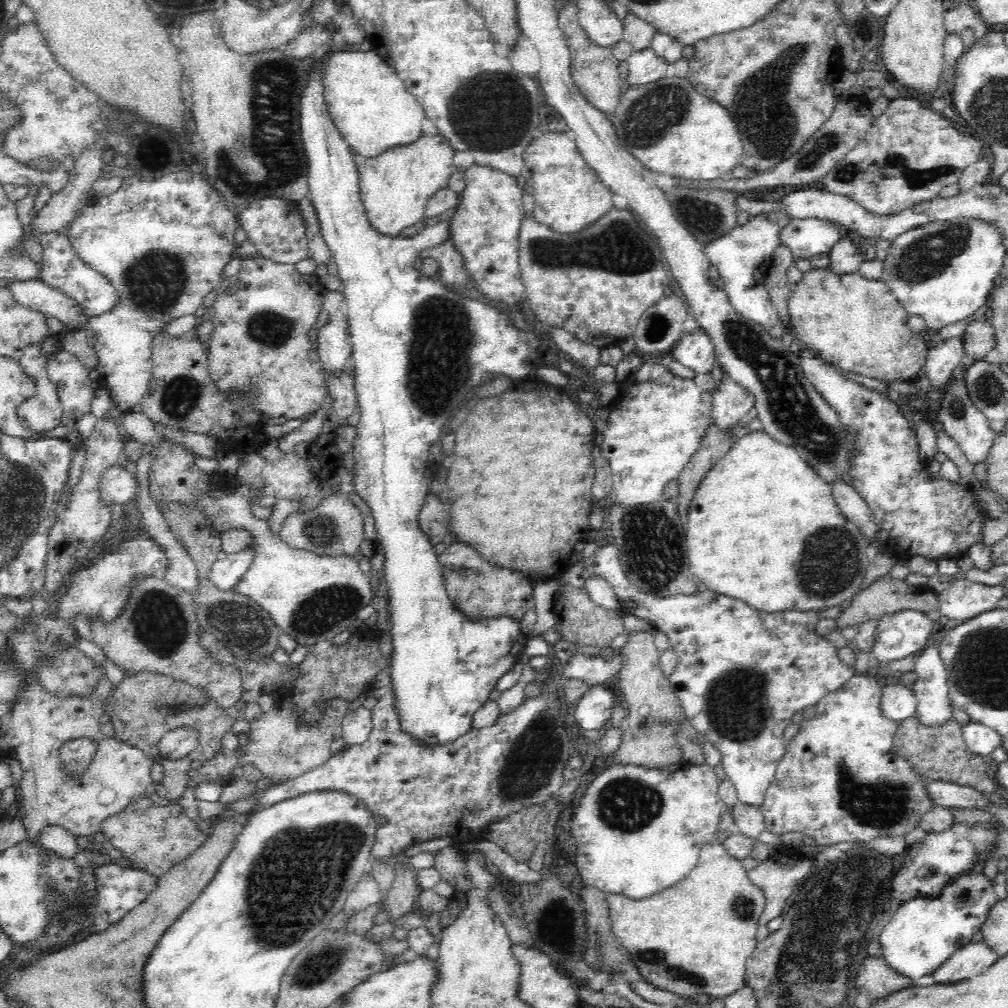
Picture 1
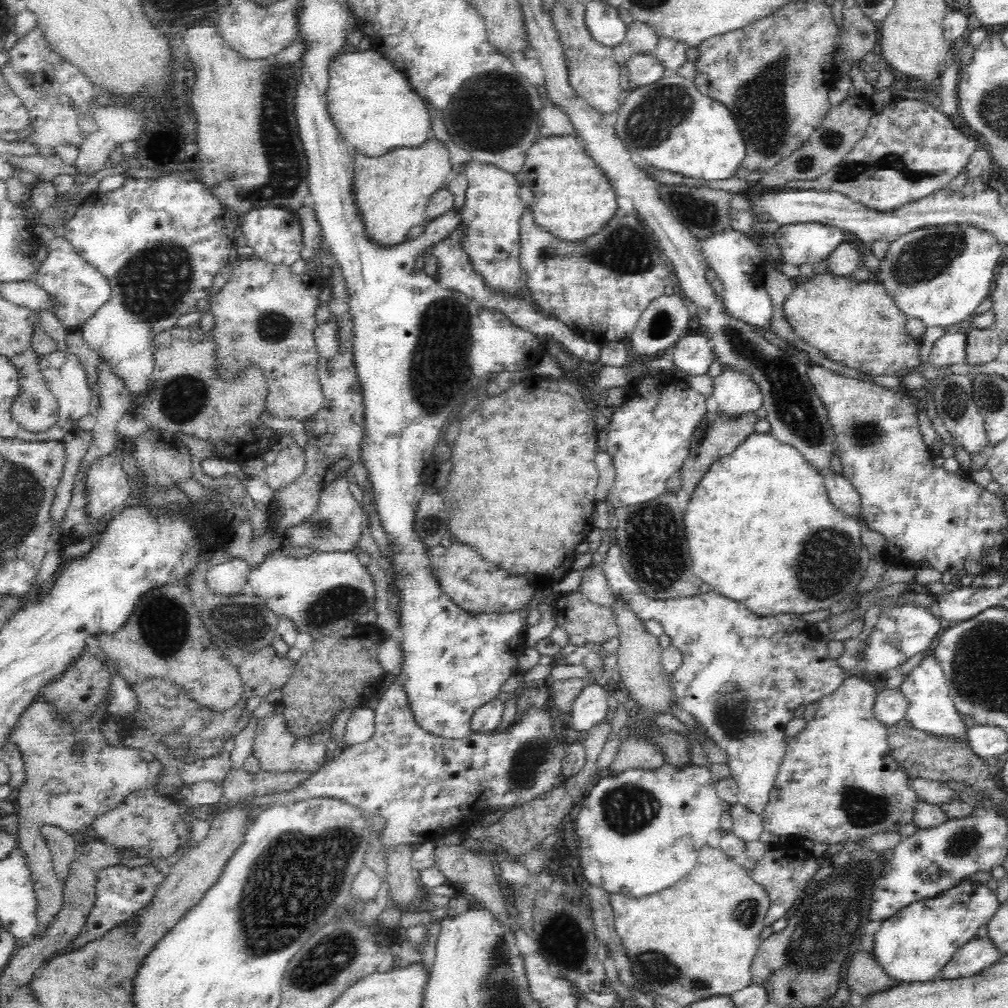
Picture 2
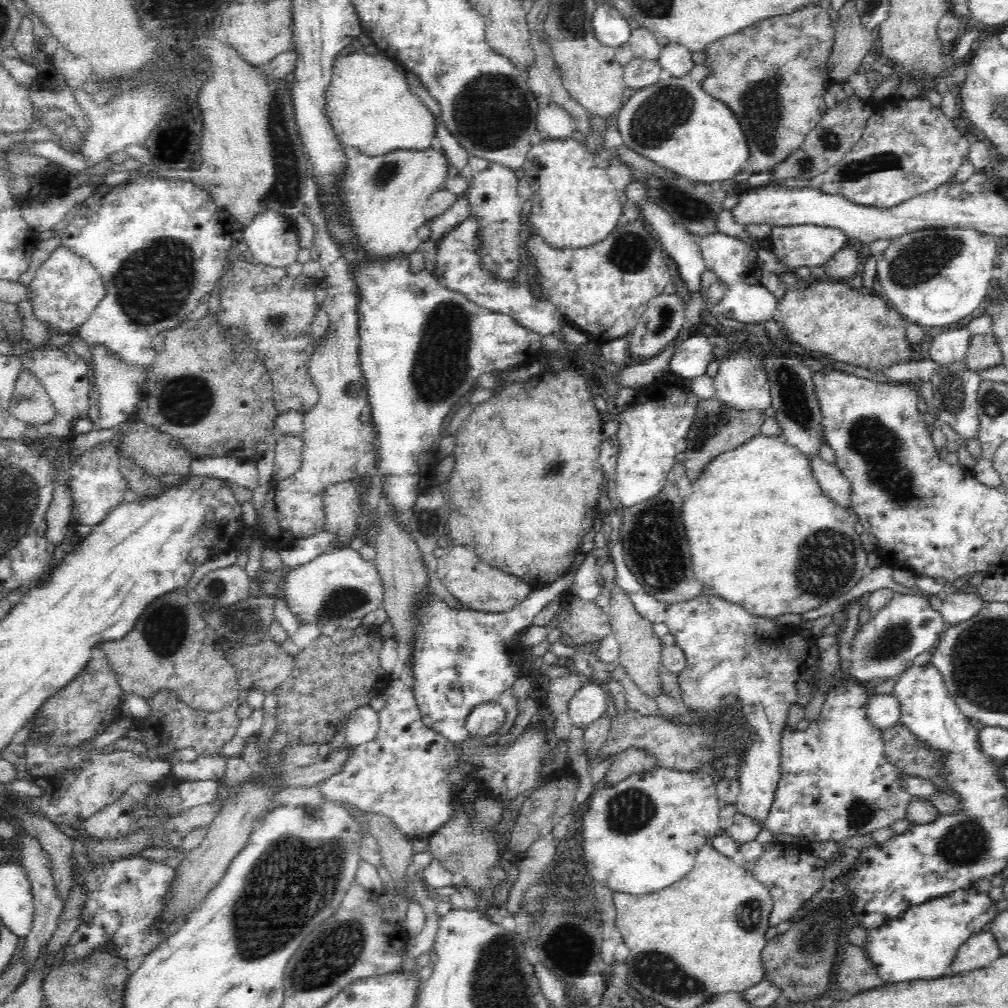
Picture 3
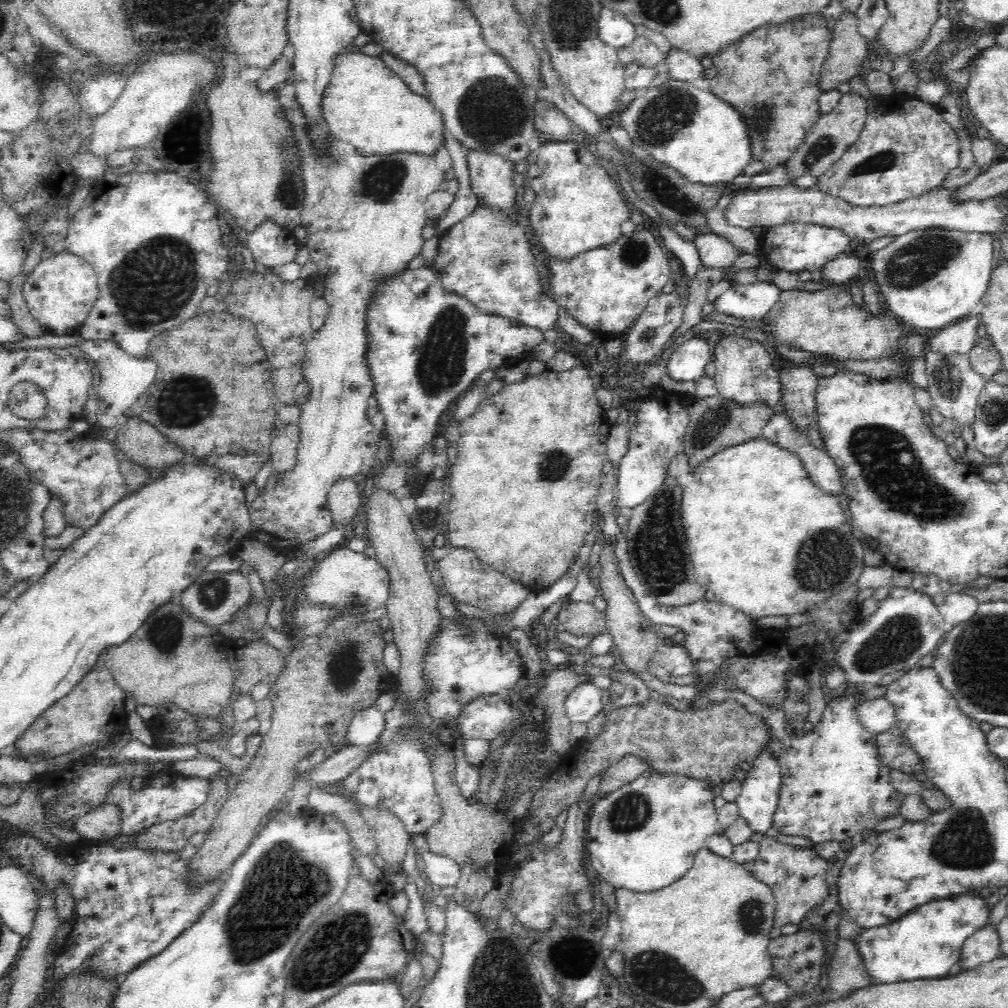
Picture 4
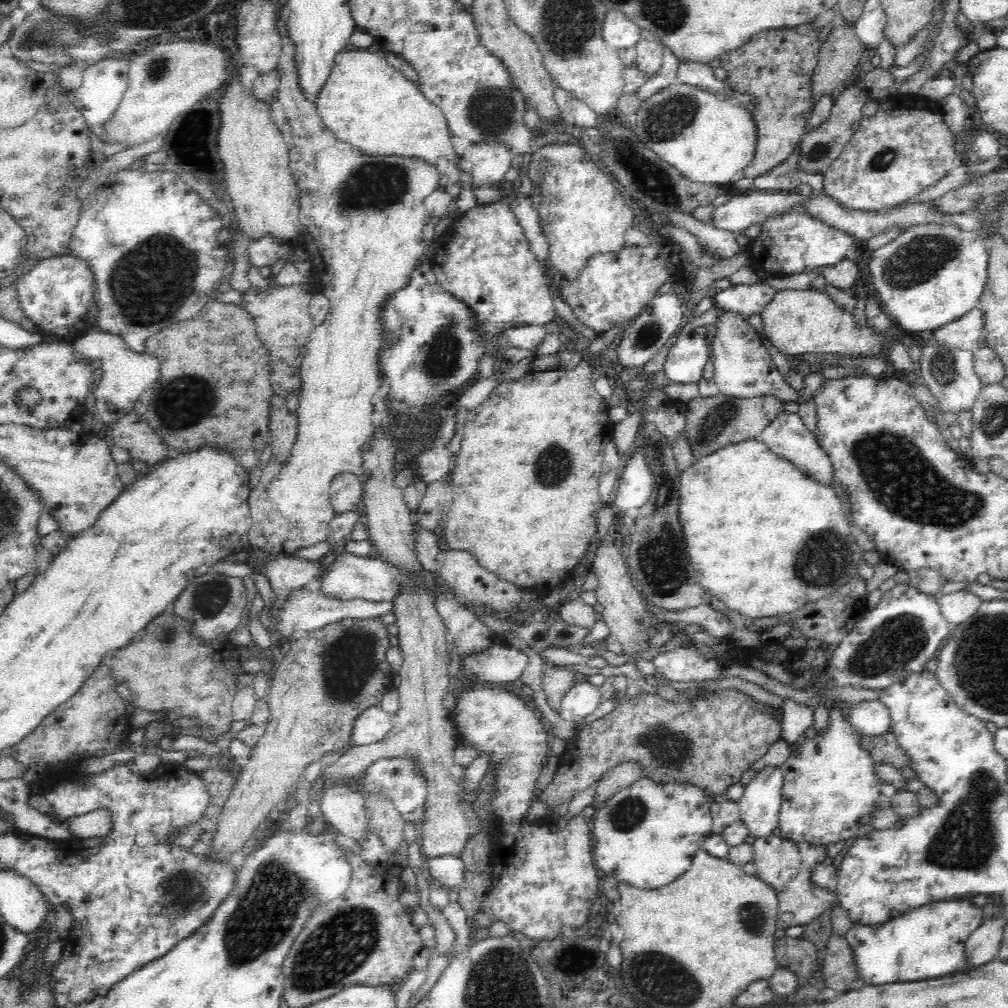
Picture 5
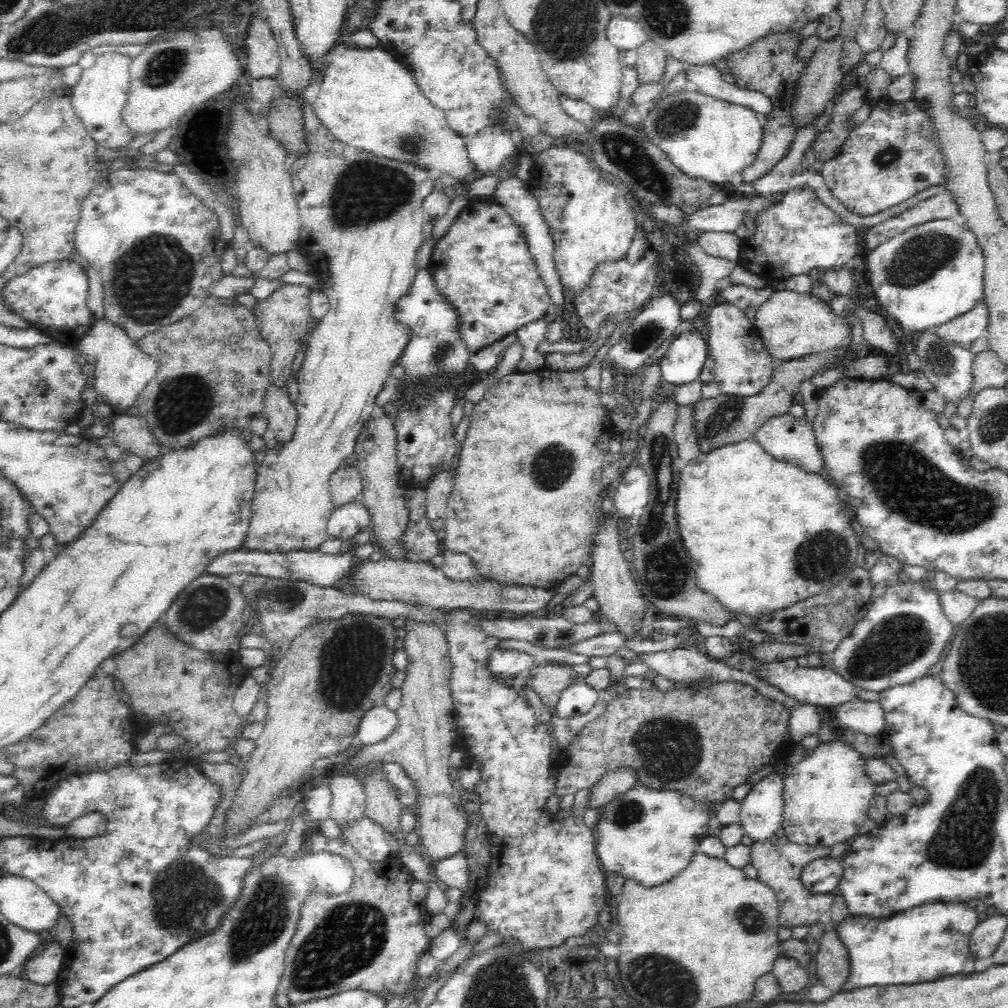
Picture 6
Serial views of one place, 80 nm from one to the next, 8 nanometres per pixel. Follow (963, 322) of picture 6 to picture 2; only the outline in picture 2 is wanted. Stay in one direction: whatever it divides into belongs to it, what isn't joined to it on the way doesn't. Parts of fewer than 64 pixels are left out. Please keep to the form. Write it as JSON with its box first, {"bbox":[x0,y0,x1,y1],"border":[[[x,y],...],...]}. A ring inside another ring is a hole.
{"bbox":[927,332,966,368],"border":[[[947,332],[935,341],[927,362],[936,368],[964,363],[966,350],[966,333]]]}

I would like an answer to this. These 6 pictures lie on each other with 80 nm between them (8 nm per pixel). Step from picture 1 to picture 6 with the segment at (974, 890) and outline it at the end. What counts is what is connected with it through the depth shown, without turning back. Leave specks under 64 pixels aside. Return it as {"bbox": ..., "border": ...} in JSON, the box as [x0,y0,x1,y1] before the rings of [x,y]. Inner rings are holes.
{"bbox":[831,903,979,990],"border":[[[926,903],[917,907],[906,909],[905,911],[898,911],[894,916],[886,918],[869,917],[868,915],[847,915],[840,924],[831,926],[837,932],[838,938],[844,943],[847,948],[847,955],[849,956],[849,975],[843,984],[844,990],[856,990],[856,988],[868,988],[868,986],[882,986],[882,984],[920,984],[920,982],[934,982],[940,980],[942,977],[954,976],[954,974],[972,974],[974,972],[974,962],[976,957],[970,952],[969,940],[974,928],[979,923],[977,919],[978,913],[975,909],[966,907],[965,903]]]}

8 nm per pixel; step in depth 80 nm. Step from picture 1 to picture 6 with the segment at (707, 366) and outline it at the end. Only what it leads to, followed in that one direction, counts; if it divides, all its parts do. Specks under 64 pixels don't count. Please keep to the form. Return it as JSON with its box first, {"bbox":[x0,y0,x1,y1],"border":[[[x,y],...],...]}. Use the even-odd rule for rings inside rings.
{"bbox":[659,331,708,385],"border":[[[699,331],[682,332],[659,353],[661,378],[668,384],[683,385],[698,380],[708,356],[707,341]]]}

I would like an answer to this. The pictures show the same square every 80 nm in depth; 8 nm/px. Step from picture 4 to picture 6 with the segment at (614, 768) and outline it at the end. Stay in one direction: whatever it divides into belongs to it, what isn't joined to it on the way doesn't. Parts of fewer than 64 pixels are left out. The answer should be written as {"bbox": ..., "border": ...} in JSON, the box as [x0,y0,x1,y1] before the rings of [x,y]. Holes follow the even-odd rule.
{"bbox":[586,768,637,811],"border":[[[616,768],[608,772],[590,789],[590,799],[586,808],[595,808],[598,811],[614,800],[617,796],[636,786],[637,775],[629,768]]]}

